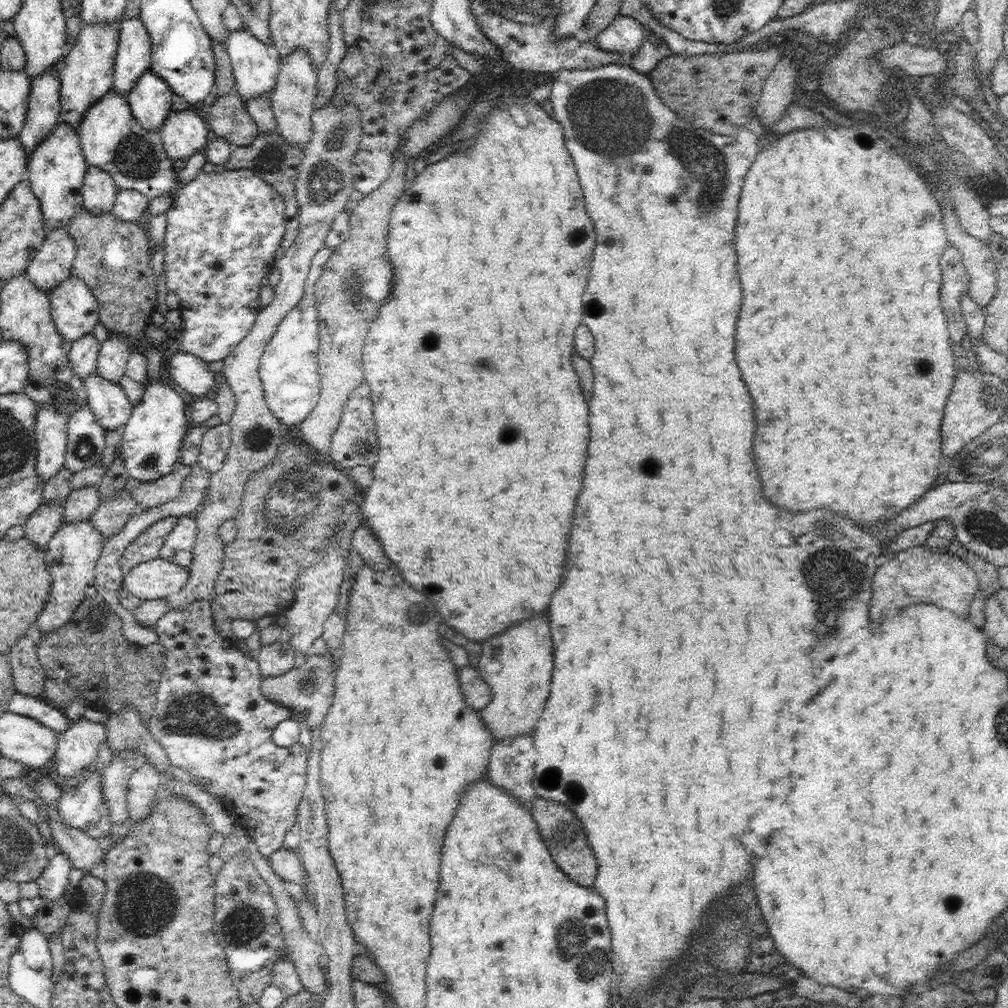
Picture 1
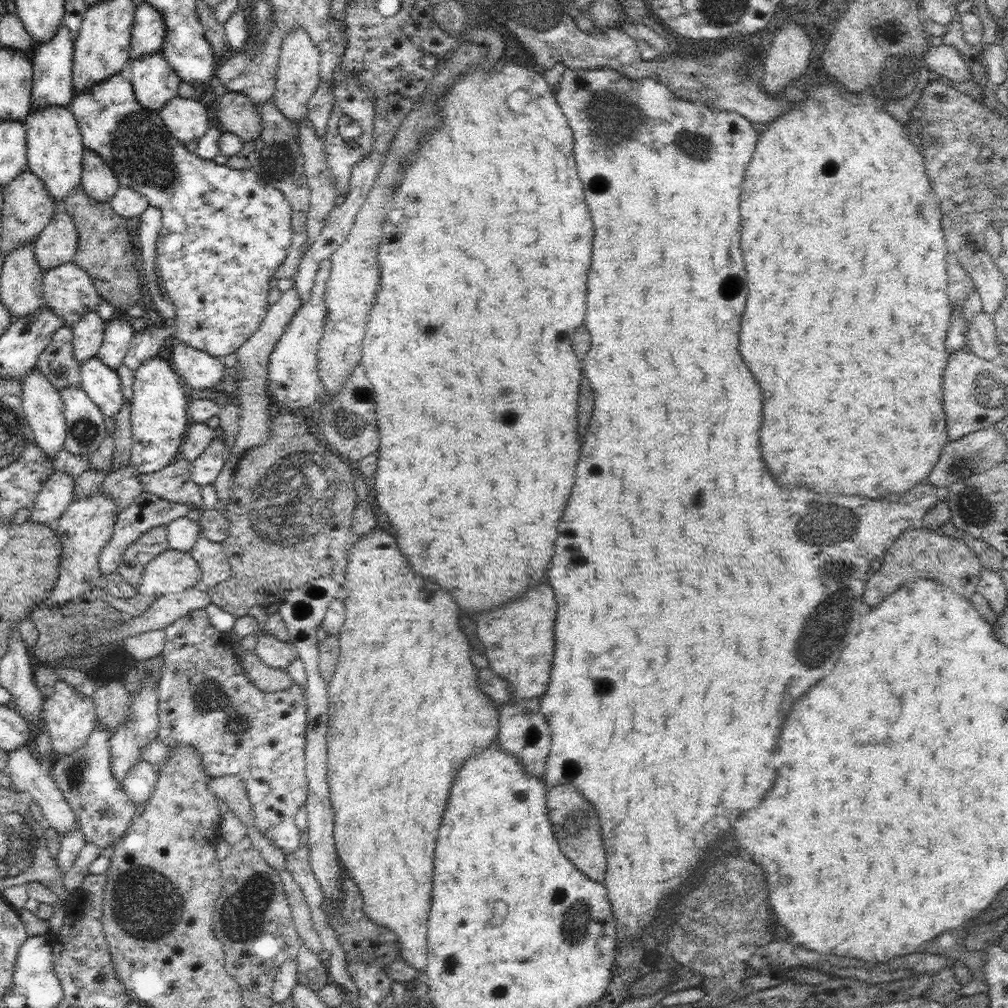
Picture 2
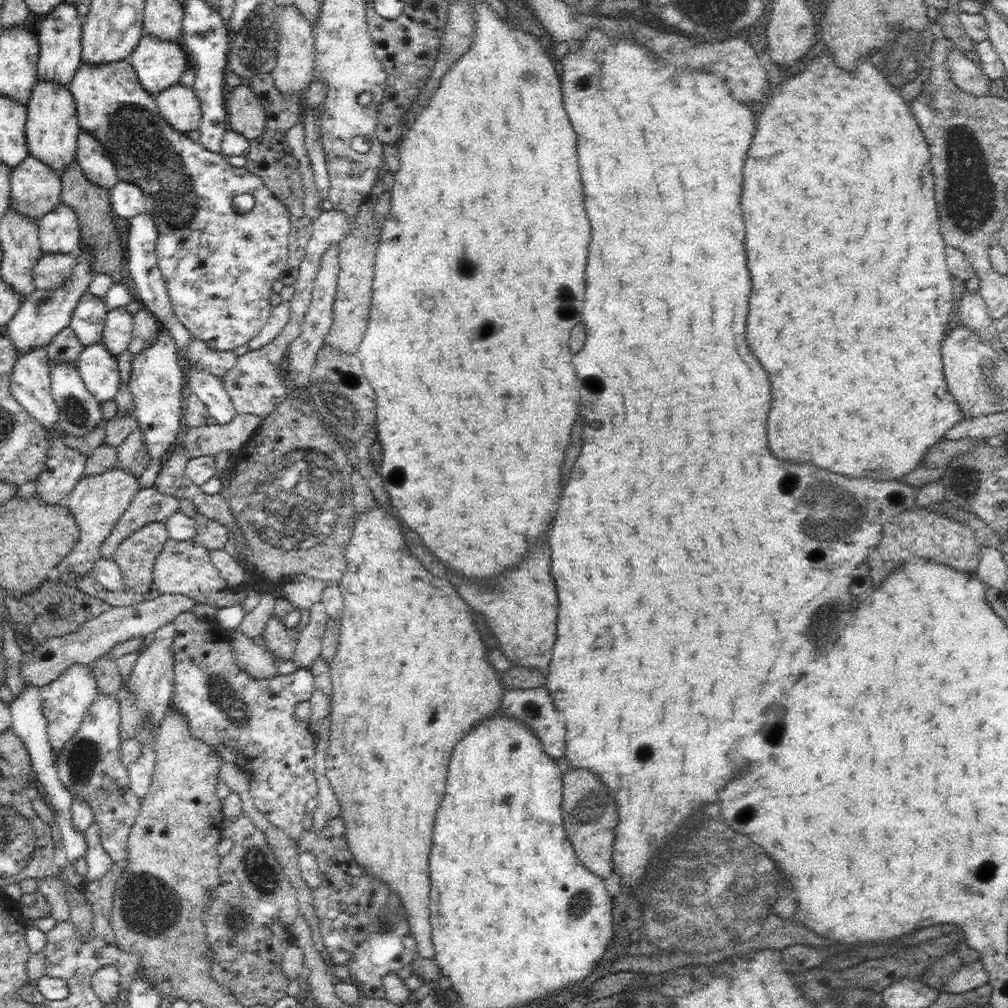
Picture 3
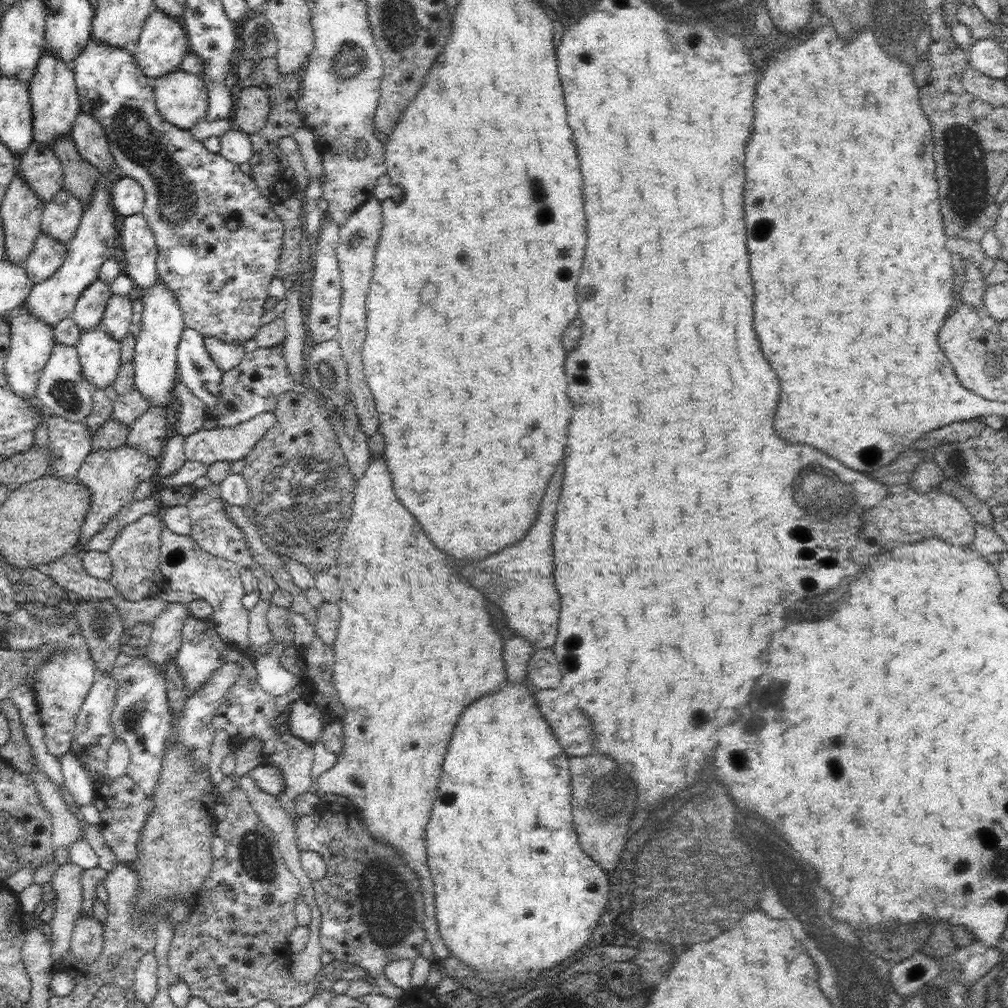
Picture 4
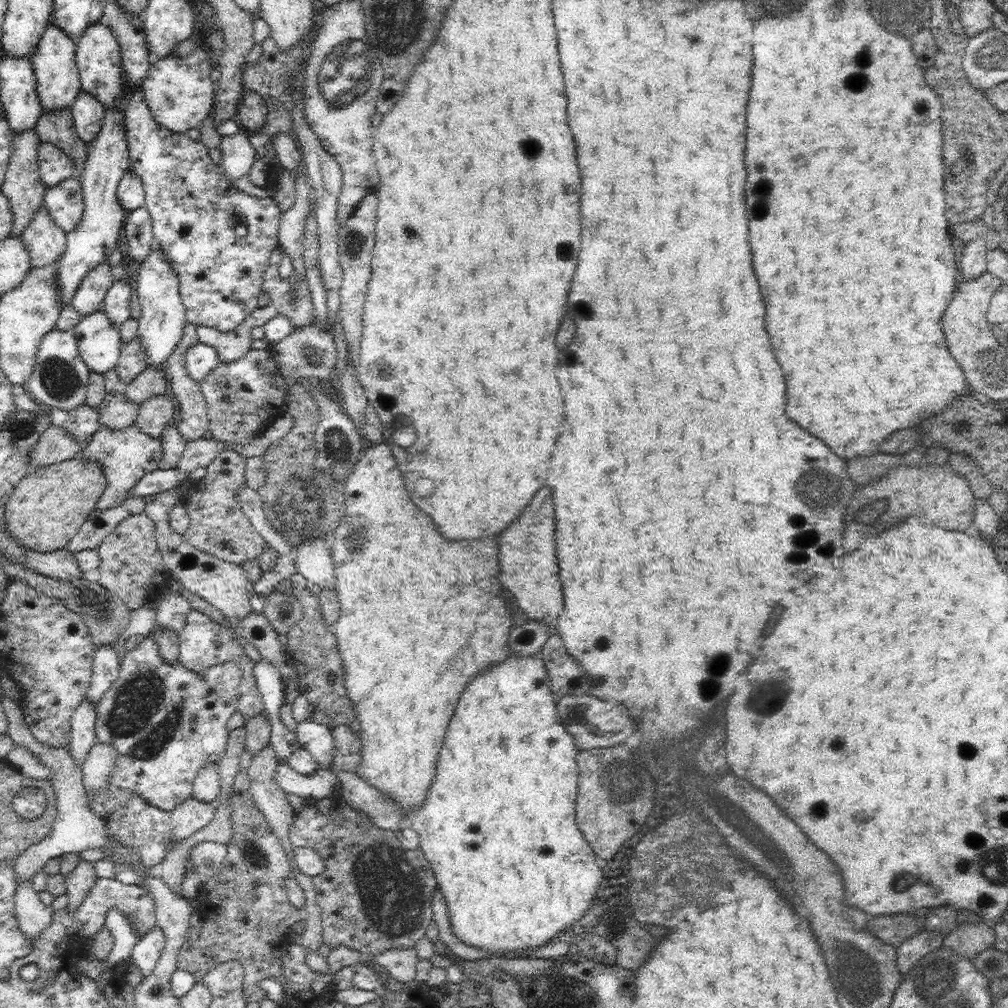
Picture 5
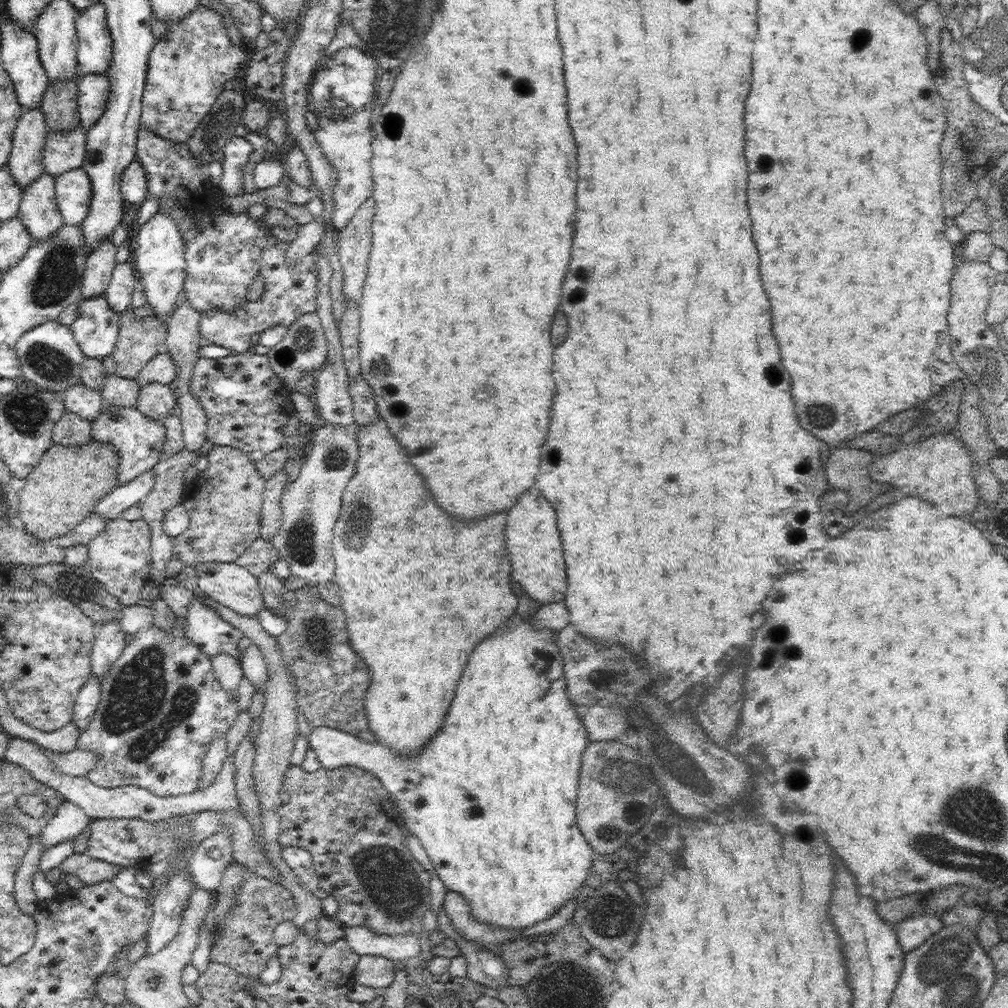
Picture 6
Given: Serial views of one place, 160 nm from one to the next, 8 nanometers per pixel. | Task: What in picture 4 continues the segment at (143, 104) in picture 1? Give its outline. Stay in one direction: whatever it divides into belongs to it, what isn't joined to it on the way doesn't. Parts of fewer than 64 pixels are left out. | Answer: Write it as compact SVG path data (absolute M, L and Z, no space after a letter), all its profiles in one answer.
M153 6L146 23L144 23L136 51L133 54L136 62L140 65L140 70L151 80L160 78L178 70L188 52L190 52L188 35L182 20L174 19L167 12L163 12L161 8Z

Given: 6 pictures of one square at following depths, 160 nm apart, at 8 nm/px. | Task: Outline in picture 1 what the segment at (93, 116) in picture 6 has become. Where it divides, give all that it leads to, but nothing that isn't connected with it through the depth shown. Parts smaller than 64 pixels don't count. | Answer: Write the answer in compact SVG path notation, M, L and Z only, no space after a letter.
M87 166L81 188L83 206L91 214L111 212L119 189L110 174L100 171L96 166Z

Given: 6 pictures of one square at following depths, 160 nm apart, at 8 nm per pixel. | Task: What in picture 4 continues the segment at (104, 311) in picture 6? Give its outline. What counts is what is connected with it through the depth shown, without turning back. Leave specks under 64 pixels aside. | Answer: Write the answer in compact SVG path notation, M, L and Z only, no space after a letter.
M103 326L82 330L75 346L82 373L94 388L113 385L121 366L121 341L105 331Z

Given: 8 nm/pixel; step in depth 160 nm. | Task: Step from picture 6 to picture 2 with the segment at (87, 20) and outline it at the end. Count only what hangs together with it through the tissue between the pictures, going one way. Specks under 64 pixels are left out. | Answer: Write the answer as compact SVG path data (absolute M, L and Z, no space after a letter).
M120 72L109 76L106 80L102 80L96 86L84 92L74 92L69 105L76 117L85 148L93 150L98 156L101 156L106 164L109 164L120 185L128 186L144 195L149 200L149 204L158 208L161 212L161 231L157 238L157 266L162 274L166 292L175 308L174 324L176 325L176 332L174 332L174 337L185 342L188 346L207 352L212 356L223 358L226 354L237 352L242 343L258 330L270 306L266 300L270 289L268 283L275 275L275 270L284 262L292 242L290 201L274 185L262 180L253 171L232 169L227 165L219 166L213 160L204 160L195 152L190 153L186 149L186 144L170 134L158 111L144 108L136 100L132 83L124 79Z

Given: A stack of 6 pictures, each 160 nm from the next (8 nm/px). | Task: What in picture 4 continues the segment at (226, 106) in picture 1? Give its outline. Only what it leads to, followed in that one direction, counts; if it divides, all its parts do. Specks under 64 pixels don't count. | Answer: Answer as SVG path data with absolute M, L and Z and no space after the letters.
M249 85L238 94L232 122L234 127L250 135L262 130L269 114L270 103L266 90Z

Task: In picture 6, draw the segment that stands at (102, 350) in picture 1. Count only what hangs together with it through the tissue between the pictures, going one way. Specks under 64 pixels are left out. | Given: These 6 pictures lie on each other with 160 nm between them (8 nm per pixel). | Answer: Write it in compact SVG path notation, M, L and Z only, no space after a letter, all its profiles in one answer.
M132 259L115 266L111 281L103 293L114 312L124 312L131 306L131 298L137 280L138 274L134 269Z

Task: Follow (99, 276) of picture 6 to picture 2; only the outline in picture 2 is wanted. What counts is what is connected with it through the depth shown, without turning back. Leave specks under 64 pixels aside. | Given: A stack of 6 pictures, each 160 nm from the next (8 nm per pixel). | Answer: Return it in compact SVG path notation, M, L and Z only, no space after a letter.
M96 310L85 312L73 326L73 353L78 362L84 364L86 360L97 356L105 328L106 322L96 313Z

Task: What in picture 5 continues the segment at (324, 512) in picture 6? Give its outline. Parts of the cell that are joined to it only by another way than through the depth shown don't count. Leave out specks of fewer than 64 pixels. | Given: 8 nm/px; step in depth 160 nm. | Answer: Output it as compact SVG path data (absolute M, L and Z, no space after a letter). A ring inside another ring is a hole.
M300 378L298 385L306 387L310 391L310 395L316 399L316 405L318 405L320 422L314 434L315 451L317 454L315 456L314 468L319 471L334 473L339 482L344 482L350 476L348 475L350 468L356 466L361 458L366 442L356 433L356 426L343 411L341 402L328 398L319 387L319 383L310 379L302 380ZM324 534L319 538L312 536L294 548L295 570L321 589L335 589L335 568L325 541Z

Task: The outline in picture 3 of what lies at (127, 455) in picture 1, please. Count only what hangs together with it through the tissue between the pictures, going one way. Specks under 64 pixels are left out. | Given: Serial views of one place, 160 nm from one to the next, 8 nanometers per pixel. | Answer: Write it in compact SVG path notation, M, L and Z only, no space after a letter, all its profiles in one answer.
M159 324L158 338L140 354L134 356L131 367L129 390L134 399L134 415L139 428L144 433L144 445L148 447L149 459L146 470L139 479L139 488L152 487L161 470L164 458L180 433L180 419L183 416L185 401L185 367L179 350L169 330Z

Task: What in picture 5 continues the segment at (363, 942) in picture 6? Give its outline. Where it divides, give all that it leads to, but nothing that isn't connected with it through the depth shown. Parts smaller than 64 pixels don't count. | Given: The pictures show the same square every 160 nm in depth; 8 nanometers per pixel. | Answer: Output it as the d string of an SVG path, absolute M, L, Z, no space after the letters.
M414 946L412 948L389 948L369 958L373 958L392 975L392 978L402 983L408 983L416 976L419 957Z

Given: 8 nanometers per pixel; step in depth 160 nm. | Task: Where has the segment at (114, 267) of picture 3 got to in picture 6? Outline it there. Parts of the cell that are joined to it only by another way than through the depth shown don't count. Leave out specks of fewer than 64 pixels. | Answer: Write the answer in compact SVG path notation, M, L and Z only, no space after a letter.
M80 77L50 82L39 106L49 130L72 130L81 124L78 114Z

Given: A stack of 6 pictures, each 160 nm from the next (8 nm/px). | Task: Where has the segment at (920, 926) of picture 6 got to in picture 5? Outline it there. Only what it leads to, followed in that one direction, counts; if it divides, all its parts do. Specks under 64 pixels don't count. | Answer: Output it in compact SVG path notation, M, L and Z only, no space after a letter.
M921 930L916 936L907 938L897 948L897 965L902 977L928 952L938 950L942 947L943 938L935 932Z

